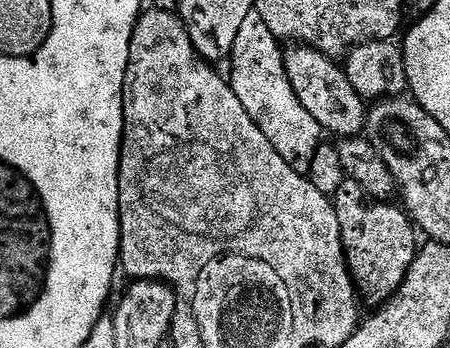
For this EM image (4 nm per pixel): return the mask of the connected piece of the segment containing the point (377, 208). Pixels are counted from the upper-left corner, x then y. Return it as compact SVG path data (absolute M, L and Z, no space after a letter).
M350 179L339 185L335 206L343 237L345 264L353 275L357 294L366 304L384 305L399 285L403 285L403 277L407 269L411 269L411 261L415 261L419 250L418 228L400 206L397 208L392 202L378 203L376 199L370 199L369 194Z

